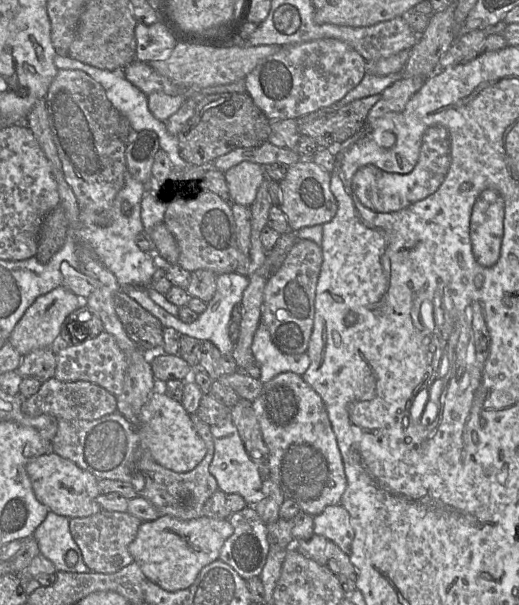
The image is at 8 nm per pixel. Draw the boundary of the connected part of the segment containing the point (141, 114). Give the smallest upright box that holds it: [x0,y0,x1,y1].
[54,54,189,169]

